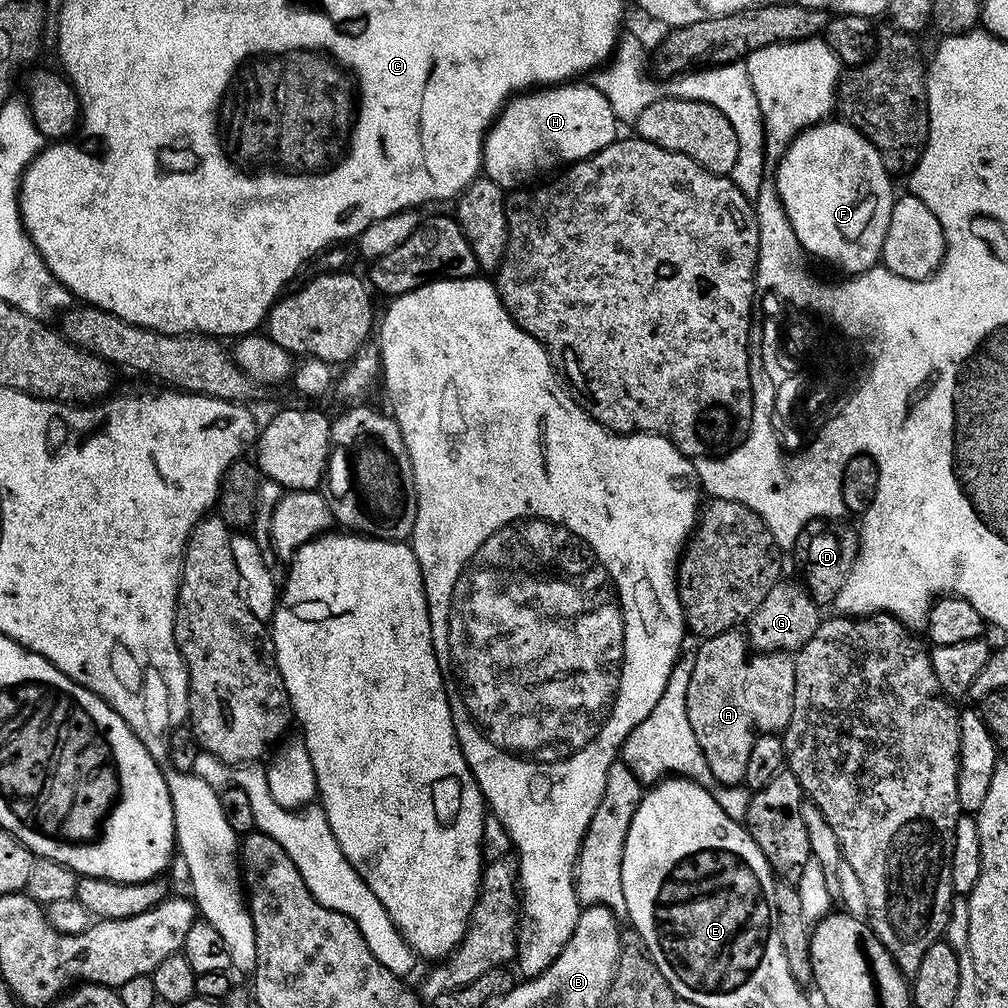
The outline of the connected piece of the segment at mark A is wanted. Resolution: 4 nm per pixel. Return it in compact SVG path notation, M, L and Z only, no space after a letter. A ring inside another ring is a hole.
M733 630L717 636L710 636L699 641L700 649L694 652L694 674L690 674L690 690L686 690L686 714L690 718L690 727L694 729L694 738L698 738L698 746L702 746L702 754L712 771L713 781L720 786L740 786L744 784L746 762L750 758L750 746L754 746L757 736L761 734L780 734L790 722L790 714L794 710L794 674L796 662L791 655L782 652L757 652L753 650L748 637L743 631Z

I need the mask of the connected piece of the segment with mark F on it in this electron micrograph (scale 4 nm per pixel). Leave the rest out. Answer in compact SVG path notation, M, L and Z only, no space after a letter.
M828 118L821 123L813 124L811 128L806 129L806 131L801 132L799 136L795 136L792 139L792 144L784 151L784 157L782 157L779 164L775 165L774 172L776 172L776 177L774 177L774 183L776 192L780 195L780 201L784 203L790 226L805 253L809 257L821 256L822 259L829 260L830 263L837 264L840 268L845 268L845 273L855 274L865 272L868 268L877 267L881 263L884 254L884 243L886 242L886 226L890 226L890 214L892 213L892 201L894 199L894 191L892 192L893 177L885 170L878 150L857 128L853 128L851 124L843 119L832 119Z

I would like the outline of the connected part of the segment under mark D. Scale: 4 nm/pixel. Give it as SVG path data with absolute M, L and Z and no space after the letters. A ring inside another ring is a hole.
M821 518L812 520L798 534L794 555L796 555L796 568L800 571L799 579L802 581L814 602L821 606L835 605L838 590L846 582L846 574L856 561L860 549L860 538L855 527L848 524L839 524L836 518Z

